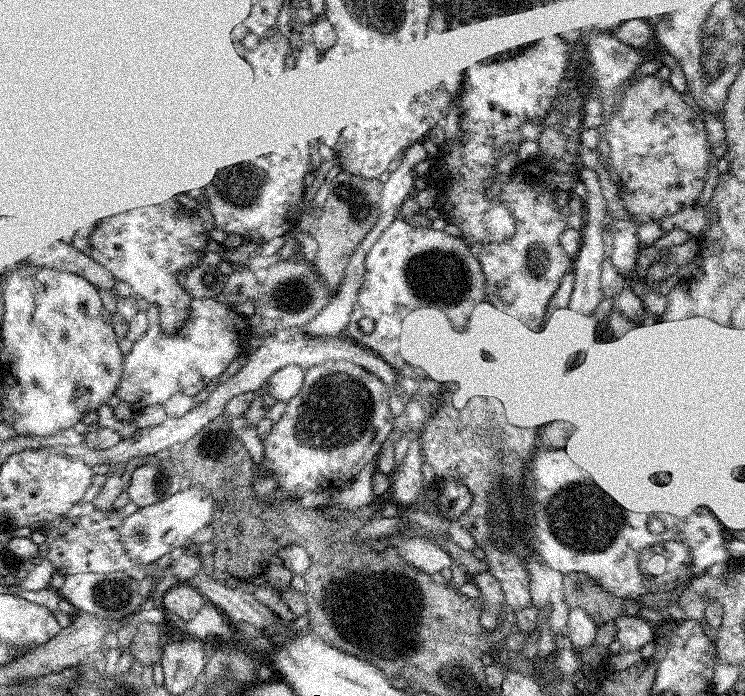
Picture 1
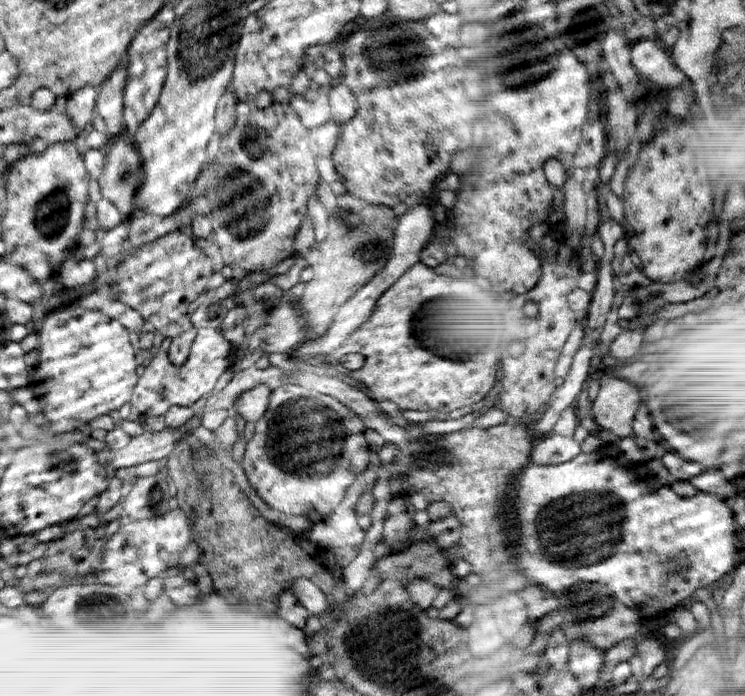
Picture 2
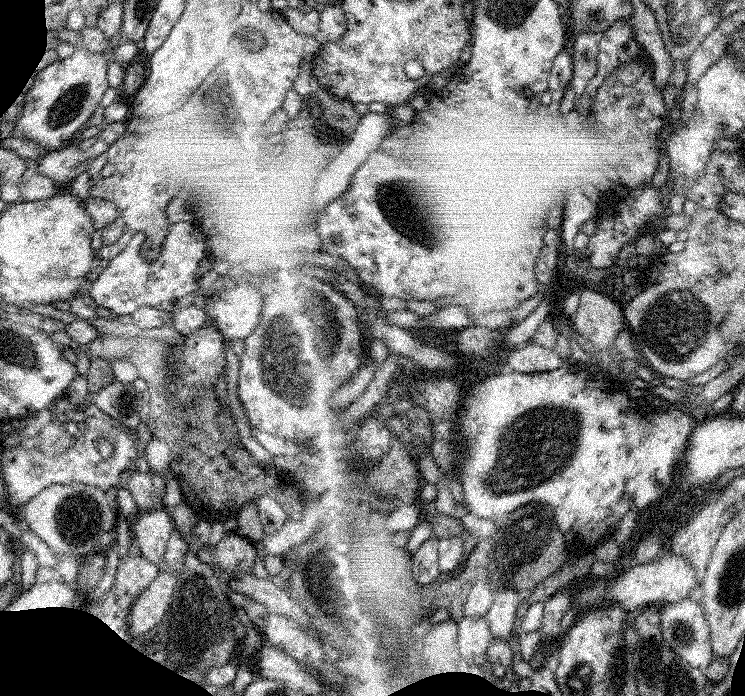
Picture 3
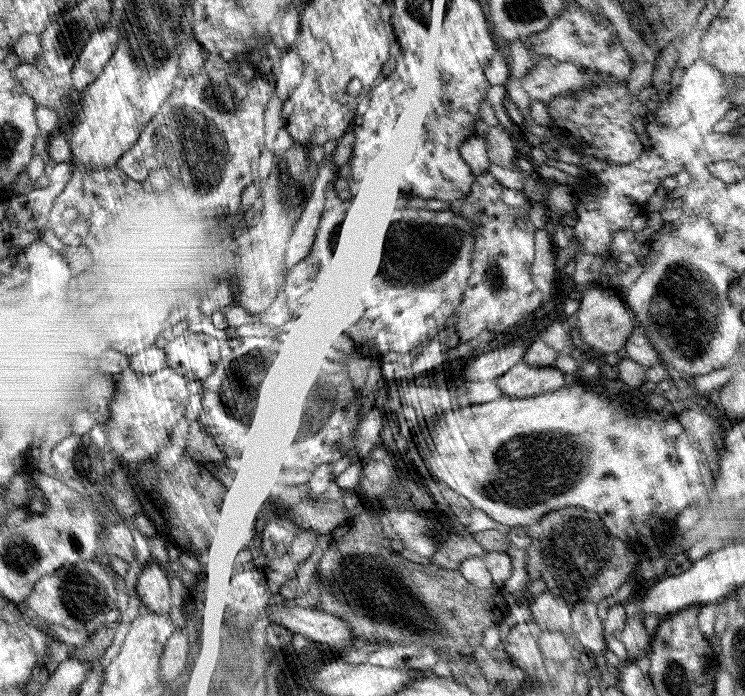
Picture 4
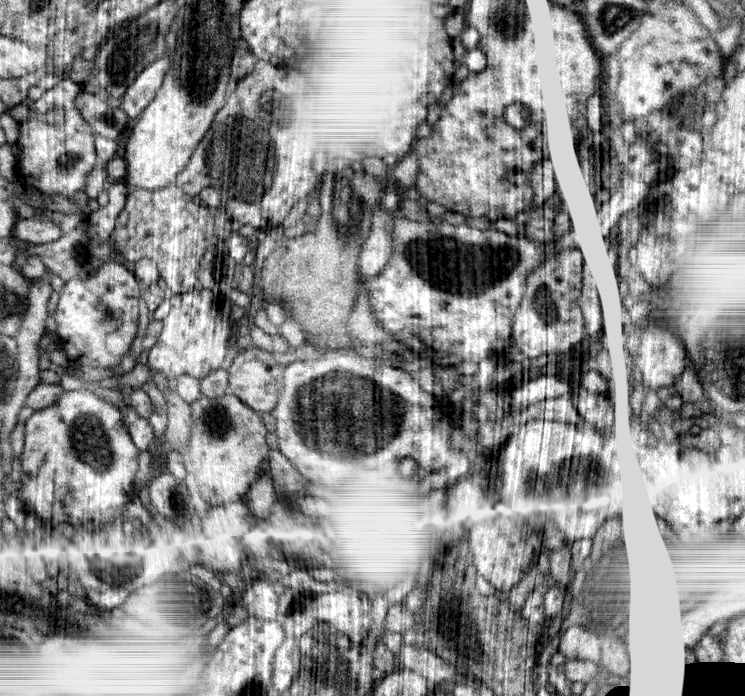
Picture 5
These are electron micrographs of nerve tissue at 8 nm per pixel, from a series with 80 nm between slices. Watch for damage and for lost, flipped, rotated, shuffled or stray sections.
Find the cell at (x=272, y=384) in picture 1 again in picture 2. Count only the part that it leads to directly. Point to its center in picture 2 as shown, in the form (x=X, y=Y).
(x=253, y=405)

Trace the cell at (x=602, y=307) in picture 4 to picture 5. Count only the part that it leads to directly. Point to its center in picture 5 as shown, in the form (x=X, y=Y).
(x=660, y=360)

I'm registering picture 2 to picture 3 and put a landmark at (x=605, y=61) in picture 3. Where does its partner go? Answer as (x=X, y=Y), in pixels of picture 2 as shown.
(x=639, y=136)

